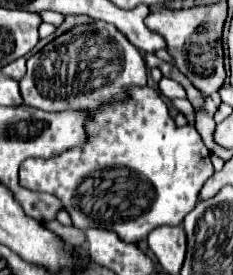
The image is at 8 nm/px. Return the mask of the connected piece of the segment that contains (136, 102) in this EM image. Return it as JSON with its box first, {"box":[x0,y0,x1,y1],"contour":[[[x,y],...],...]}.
{"box":[20,88,214,244],"contour":[[[130,88],[126,102],[104,104],[94,110],[94,118],[86,122],[86,130],[90,140],[84,146],[48,160],[30,158],[20,168],[20,184],[30,190],[58,196],[76,228],[114,230],[124,242],[136,244],[158,226],[180,224],[196,206],[202,184],[214,174],[210,150],[204,146],[196,128],[190,124],[178,128],[168,114],[168,106],[154,88]]]}

